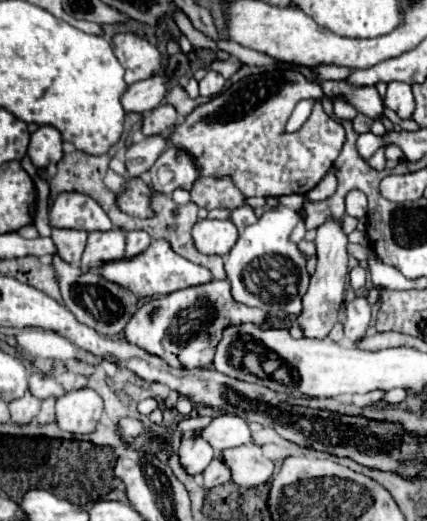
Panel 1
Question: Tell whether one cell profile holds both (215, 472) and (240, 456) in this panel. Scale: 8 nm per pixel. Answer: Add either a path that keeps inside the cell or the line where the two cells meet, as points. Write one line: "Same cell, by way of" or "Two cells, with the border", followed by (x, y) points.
Two cells, with the border (217, 455), (218, 457), (220, 457), (220, 459), (222, 459), (222, 461), (224, 461), (226, 467), (229, 467), (231, 473), (231, 482)

